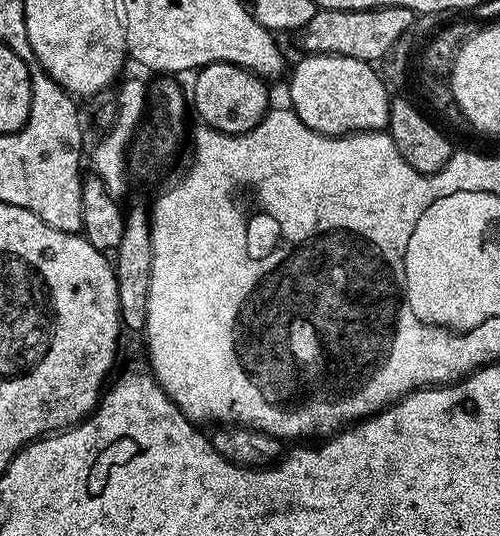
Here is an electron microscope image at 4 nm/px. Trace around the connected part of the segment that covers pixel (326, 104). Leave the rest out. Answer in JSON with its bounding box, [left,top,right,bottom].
[290,53,392,136]

